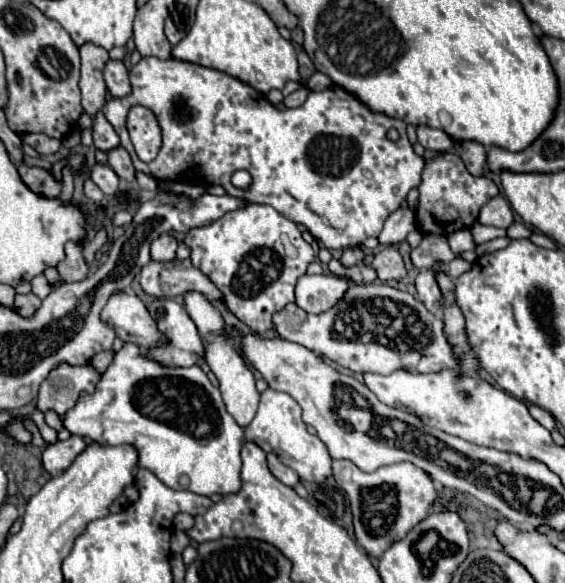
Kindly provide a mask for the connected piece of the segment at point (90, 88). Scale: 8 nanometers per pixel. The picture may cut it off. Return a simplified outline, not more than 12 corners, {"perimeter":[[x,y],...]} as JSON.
{"perimeter":[[81,48],[81,106],[93,118],[105,102],[105,48]]}

